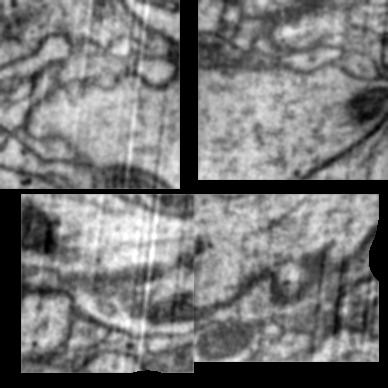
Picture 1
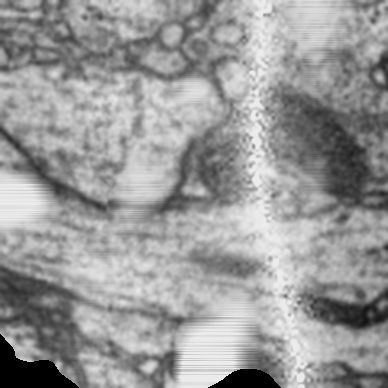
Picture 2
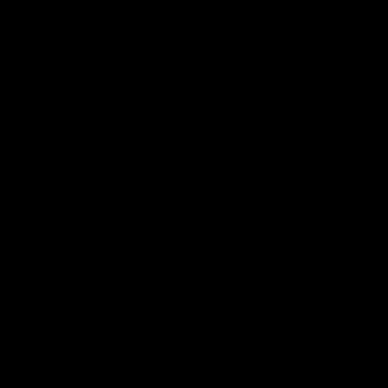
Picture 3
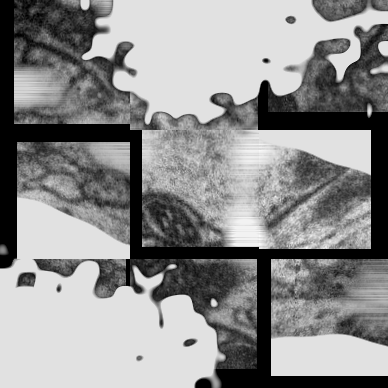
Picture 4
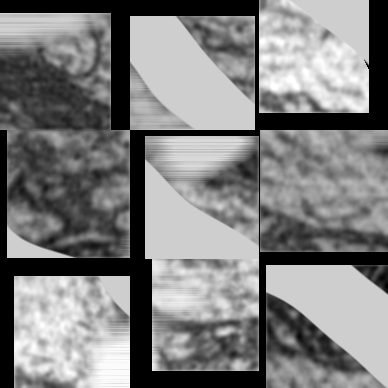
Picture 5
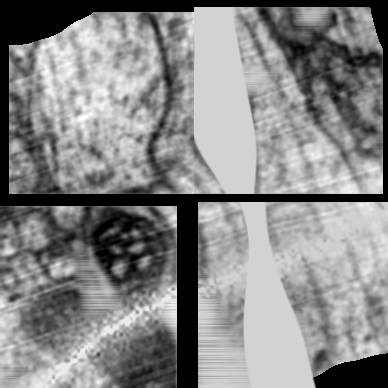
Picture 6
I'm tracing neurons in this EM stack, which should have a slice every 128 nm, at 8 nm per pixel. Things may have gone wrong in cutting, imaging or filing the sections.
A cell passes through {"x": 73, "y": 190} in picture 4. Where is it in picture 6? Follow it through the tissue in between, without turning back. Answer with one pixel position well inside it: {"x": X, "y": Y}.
{"x": 60, "y": 267}

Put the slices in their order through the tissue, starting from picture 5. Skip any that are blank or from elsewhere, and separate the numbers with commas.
5, 6, 2, 1, 4

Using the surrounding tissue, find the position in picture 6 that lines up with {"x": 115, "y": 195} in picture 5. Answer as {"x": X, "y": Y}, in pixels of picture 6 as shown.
{"x": 54, "y": 253}

